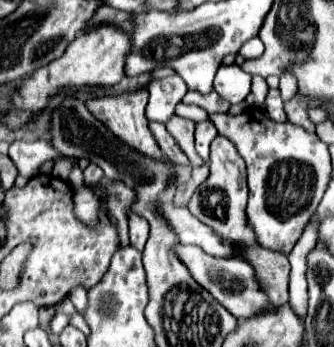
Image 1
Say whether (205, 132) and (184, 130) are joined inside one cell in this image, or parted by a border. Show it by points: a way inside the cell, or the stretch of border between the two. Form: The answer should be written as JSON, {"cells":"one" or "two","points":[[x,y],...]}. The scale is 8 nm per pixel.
{"cells":"two","points":[[197,123],[195,129],[195,149],[198,153],[198,156],[207,163]]}

